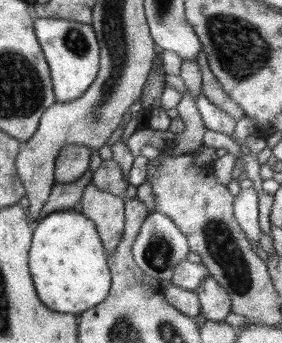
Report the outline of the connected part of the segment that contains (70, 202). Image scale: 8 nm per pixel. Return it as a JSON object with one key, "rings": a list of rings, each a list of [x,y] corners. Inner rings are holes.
{"rings":[[[87,169],[87,172],[82,177],[79,177],[71,184],[55,182],[45,206],[39,213],[39,218],[31,220],[31,226],[34,228],[44,216],[51,214],[53,211],[73,210],[73,206],[80,202],[85,186],[89,184],[92,184],[91,169]]]}

